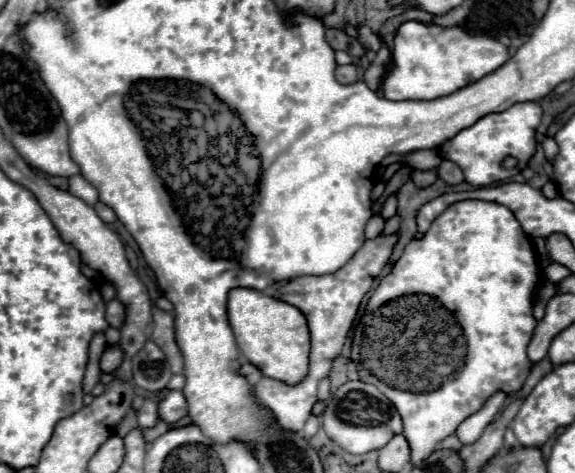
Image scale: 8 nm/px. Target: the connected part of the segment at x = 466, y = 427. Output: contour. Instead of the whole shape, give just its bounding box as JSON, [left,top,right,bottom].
[455,390,507,446]

